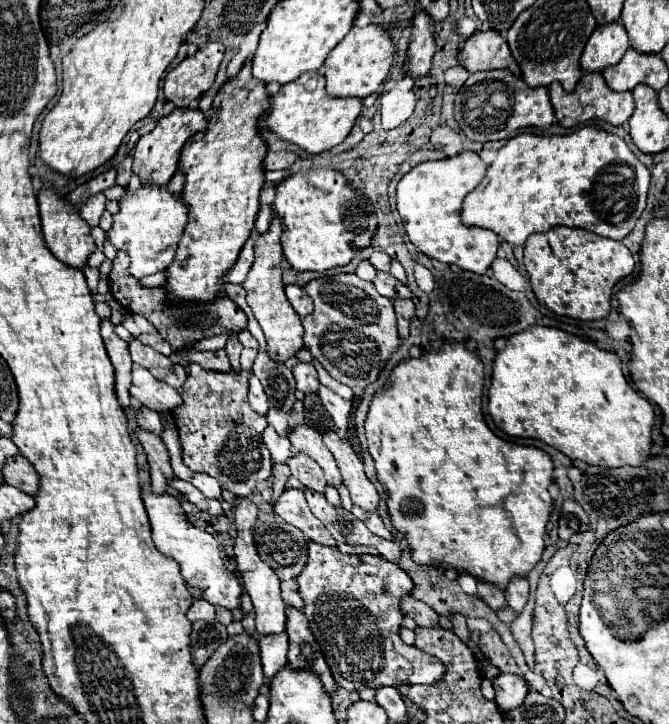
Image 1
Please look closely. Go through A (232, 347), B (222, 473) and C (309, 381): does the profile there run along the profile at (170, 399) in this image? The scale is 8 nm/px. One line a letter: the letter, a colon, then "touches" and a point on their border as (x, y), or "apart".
A: apart
B: touches (180, 398)
C: apart

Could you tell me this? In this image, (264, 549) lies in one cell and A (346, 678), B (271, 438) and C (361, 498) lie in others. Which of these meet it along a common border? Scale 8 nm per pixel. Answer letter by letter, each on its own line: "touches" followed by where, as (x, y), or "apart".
A: touches (300, 573)
B: apart
C: apart

